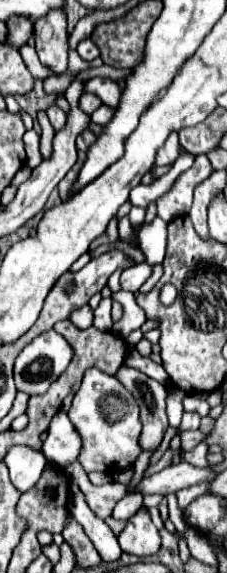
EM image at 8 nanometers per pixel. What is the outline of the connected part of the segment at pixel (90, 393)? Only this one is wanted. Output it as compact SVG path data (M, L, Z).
M87 370L83 376L81 388L75 394L73 406L69 410L69 418L81 434L83 448L79 454L79 462L85 472L119 472L135 462L141 454L139 450L139 408L133 396L123 388L121 382L115 382L115 376L107 376L101 370Z

